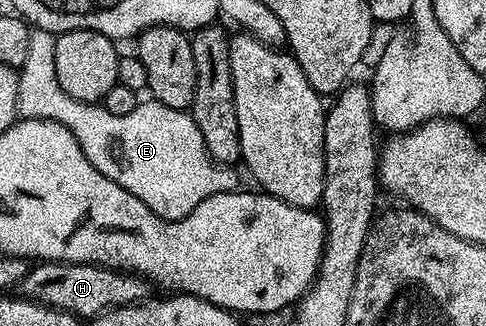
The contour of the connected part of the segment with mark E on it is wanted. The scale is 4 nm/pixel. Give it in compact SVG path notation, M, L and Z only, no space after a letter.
M38 29L31 32L29 57L19 71L19 115L22 118L48 119L63 125L69 133L73 133L85 157L93 161L102 175L109 177L109 181L117 181L121 189L131 191L137 201L149 205L149 209L163 219L184 219L186 215L193 213L196 203L205 201L205 197L236 190L235 175L231 172L234 170L230 166L216 165L213 162L205 149L201 129L197 129L193 117L187 111L169 109L154 101L139 101L131 113L117 117L99 103L82 103L69 97L69 93L61 89L61 81L57 81L55 59L59 54L55 40L56 36L52 32Z

